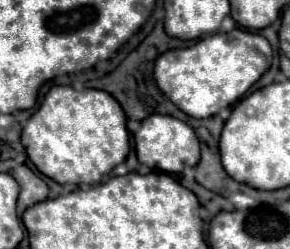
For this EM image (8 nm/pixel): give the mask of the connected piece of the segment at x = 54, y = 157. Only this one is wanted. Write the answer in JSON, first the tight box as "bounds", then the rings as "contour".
{"bounds":[21,85,129,185],"contour":[[[53,85],[47,91],[43,103],[23,127],[21,143],[33,165],[61,185],[99,183],[129,153],[129,133],[121,105],[107,91],[77,91],[69,85]]]}

